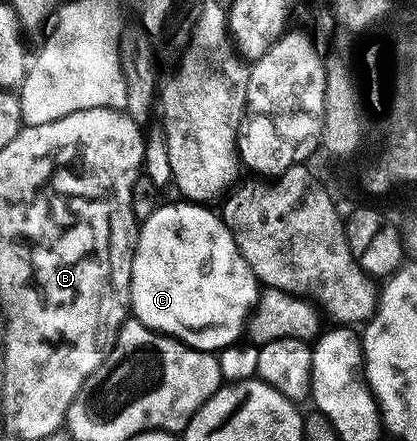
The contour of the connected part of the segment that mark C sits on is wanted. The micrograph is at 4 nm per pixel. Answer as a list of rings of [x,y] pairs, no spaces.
[[[188,202],[183,205],[184,213],[177,218],[176,224],[168,224],[168,220],[163,214],[157,214],[146,218],[139,225],[136,233],[136,249],[132,251],[132,273],[130,274],[130,312],[135,319],[141,320],[147,328],[154,329],[155,332],[163,332],[165,336],[175,336],[183,344],[188,344],[192,348],[197,348],[203,352],[219,353],[221,348],[237,343],[245,331],[248,315],[252,312],[253,305],[256,304],[258,295],[258,281],[256,275],[250,270],[246,258],[239,256],[240,248],[236,245],[236,240],[232,237],[232,232],[225,226],[223,219],[211,212],[211,207],[200,202]]]

